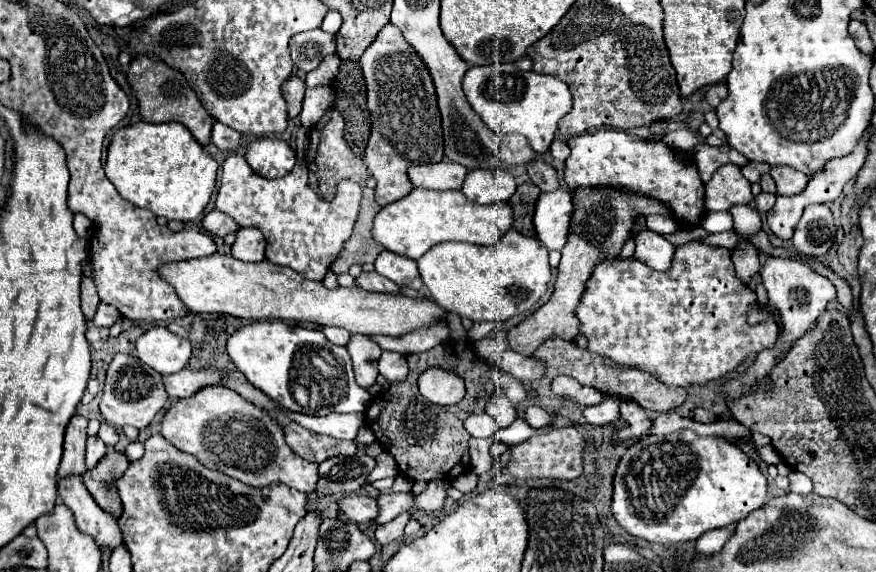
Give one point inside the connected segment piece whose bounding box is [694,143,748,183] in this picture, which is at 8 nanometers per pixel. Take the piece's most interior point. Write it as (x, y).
(708, 158)

